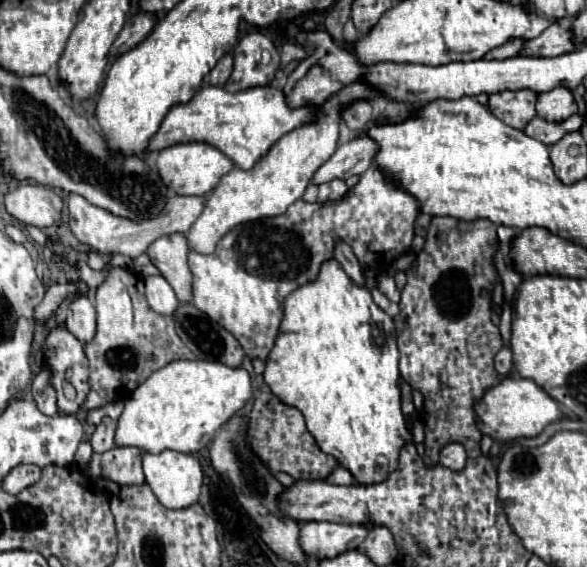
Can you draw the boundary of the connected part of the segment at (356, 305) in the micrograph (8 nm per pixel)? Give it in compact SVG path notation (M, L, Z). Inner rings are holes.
M337 260L321 266L315 282L291 292L285 302L285 316L275 346L265 362L265 382L281 402L297 408L307 422L317 446L337 458L347 468L355 482L383 482L395 468L405 442L411 442L411 430L401 412L399 388L399 350L395 344L395 324L371 298L367 288L355 286Z

